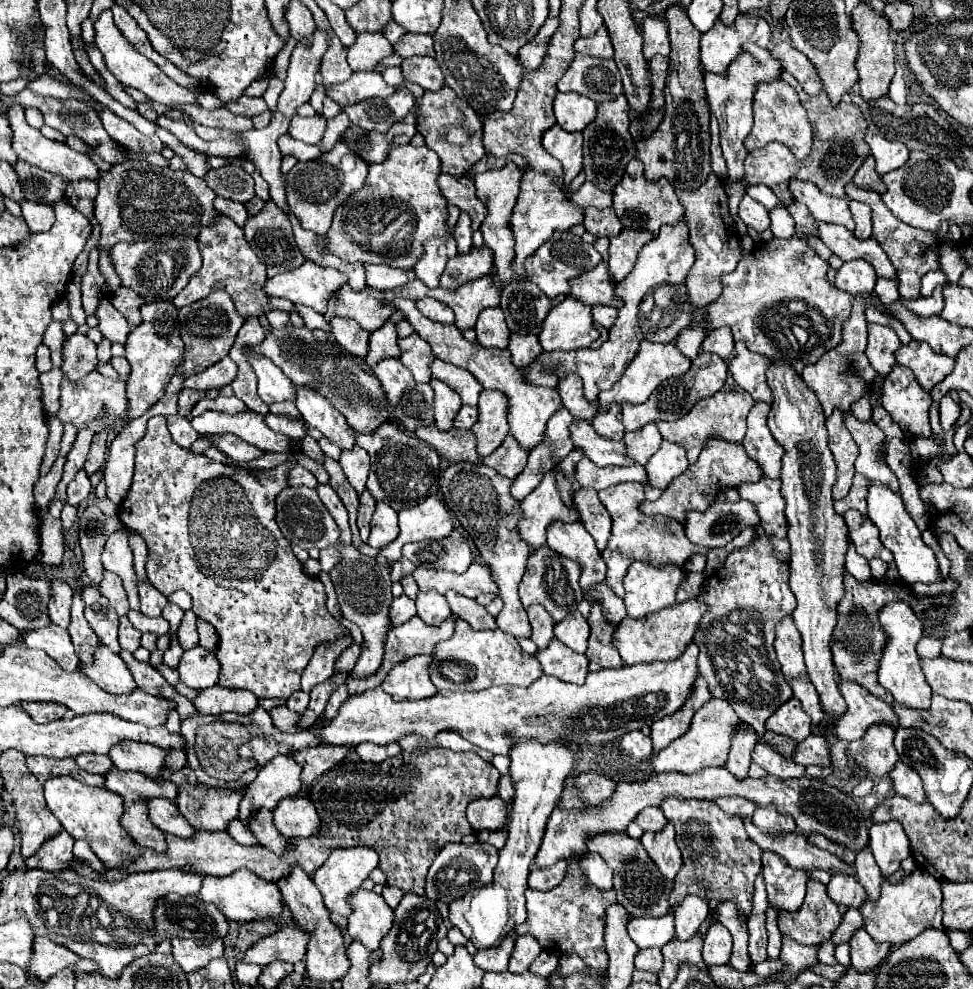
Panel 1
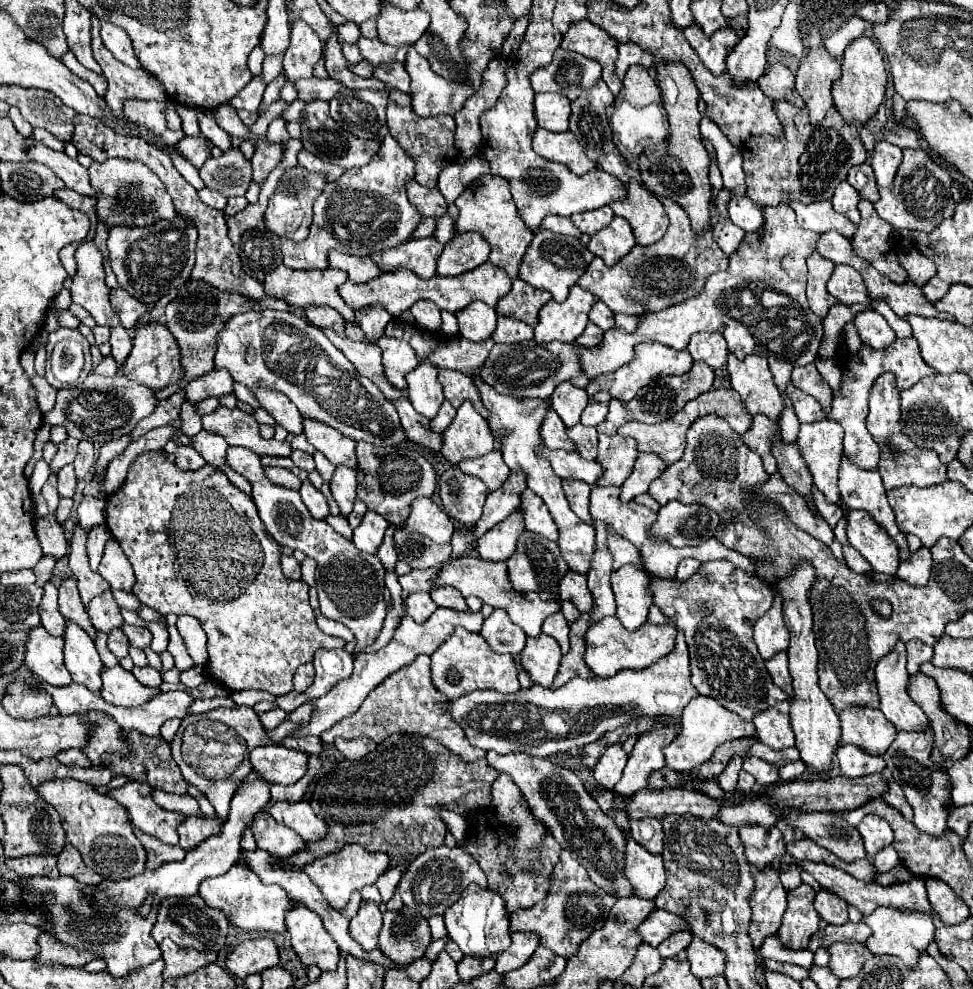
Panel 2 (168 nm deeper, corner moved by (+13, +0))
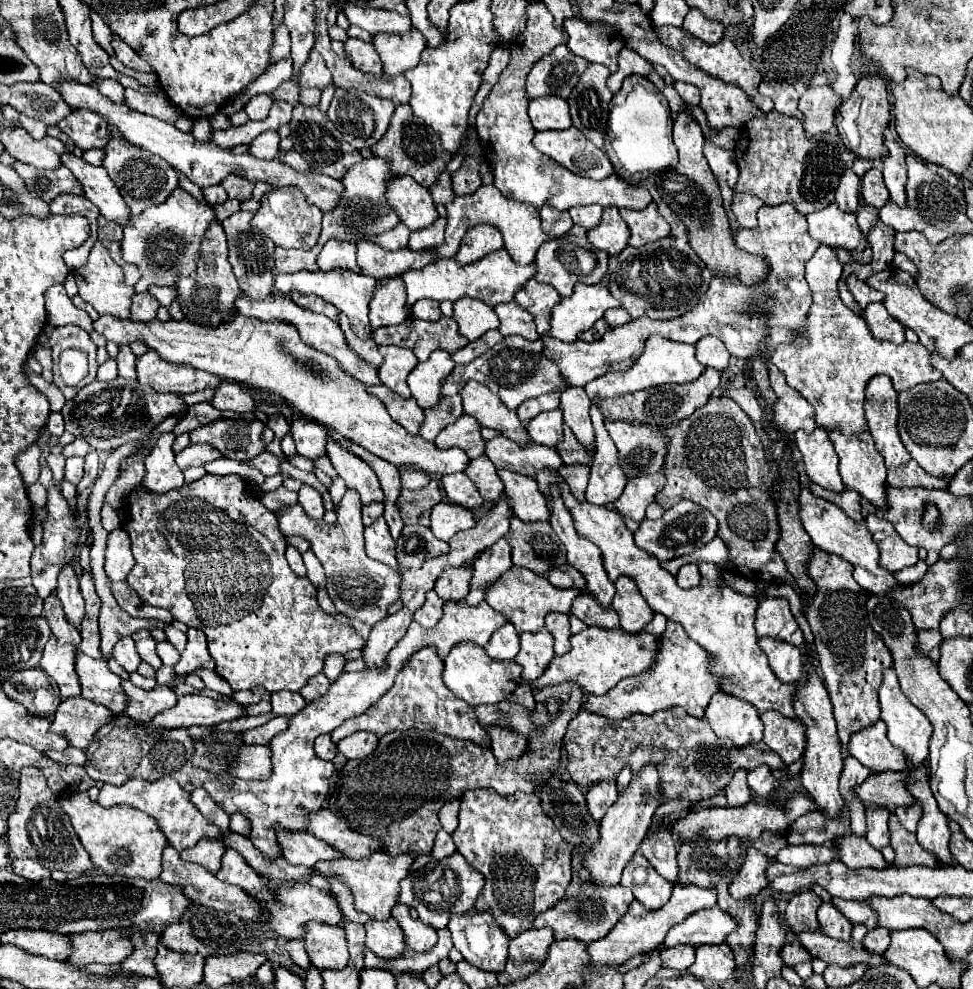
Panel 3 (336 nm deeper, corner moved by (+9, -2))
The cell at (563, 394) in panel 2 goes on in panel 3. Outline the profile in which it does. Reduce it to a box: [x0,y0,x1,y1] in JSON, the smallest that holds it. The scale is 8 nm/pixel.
[559,387,595,449]

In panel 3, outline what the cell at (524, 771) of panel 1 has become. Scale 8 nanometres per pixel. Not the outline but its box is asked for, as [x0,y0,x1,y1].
[449,911,509,973]

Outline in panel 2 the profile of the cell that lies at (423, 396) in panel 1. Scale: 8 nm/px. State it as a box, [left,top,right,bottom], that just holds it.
[323,329,407,401]

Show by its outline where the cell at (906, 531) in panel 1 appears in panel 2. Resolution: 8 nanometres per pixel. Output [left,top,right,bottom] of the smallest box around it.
[839,457,909,561]

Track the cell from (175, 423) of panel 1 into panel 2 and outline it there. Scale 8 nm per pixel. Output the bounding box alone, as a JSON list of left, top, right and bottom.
[165,441,205,471]

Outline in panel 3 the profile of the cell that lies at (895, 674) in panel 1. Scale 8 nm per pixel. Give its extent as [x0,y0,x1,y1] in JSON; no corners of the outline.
[879,667,931,765]

